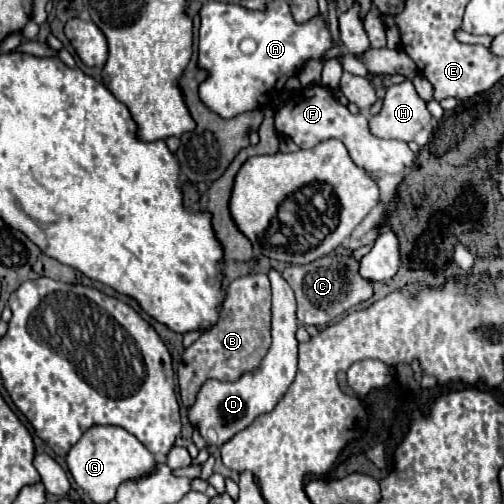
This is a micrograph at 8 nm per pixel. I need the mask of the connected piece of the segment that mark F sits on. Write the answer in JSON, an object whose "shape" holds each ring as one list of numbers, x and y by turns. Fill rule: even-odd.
{"shape":[[309,86,309,88,299,90,297,94,293,94,291,100,275,112,275,128,281,136,291,138,299,148,313,148,315,144,329,140,329,138,341,140,345,144,345,148,349,150,349,156,353,158,353,162,375,180,379,180,385,174,403,176,411,170,411,166,415,162,415,154,407,146,407,142,375,138,369,132,367,114,363,114,363,112,351,114,347,110,347,106,339,104,339,100,331,94,331,90,327,90,323,86]]}

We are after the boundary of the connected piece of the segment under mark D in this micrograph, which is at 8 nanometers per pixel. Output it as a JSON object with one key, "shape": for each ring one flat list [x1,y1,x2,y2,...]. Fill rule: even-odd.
{"shape":[[269,272,271,288,273,288,273,342,265,358,261,360,259,368,253,372,245,372,235,382,221,382,221,380,207,380,197,394,197,402,189,408,191,424,199,424,201,436,209,446,225,444,233,434,247,428,259,414,273,410,277,400,285,394,289,384,297,372,297,316,295,316,295,296,289,284,281,278,279,272]]}

